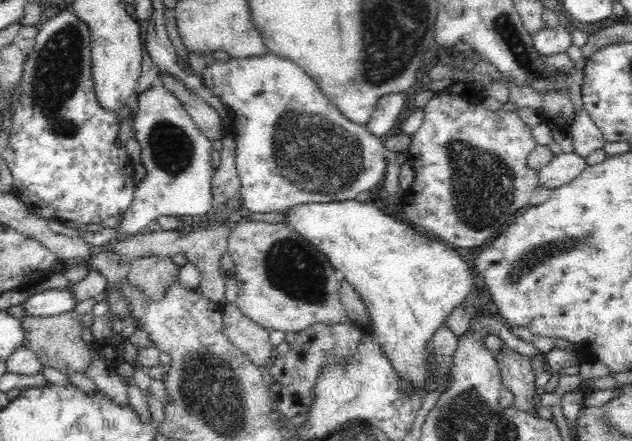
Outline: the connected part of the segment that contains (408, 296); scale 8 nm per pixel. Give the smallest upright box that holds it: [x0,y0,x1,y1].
[284,200,474,392]

